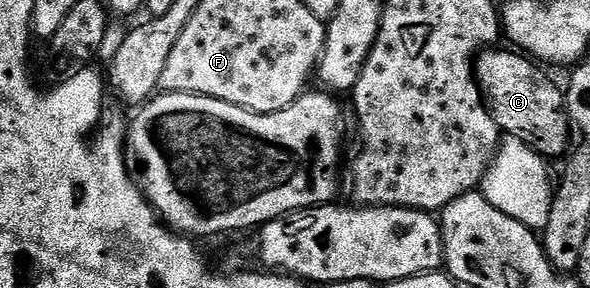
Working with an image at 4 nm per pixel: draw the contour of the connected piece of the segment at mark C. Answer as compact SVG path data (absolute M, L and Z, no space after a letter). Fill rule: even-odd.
M509 48L499 49L480 51L473 64L473 73L487 111L504 135L529 144L529 148L548 160L562 159L573 146L573 127L571 117L567 115L564 89L526 55Z

